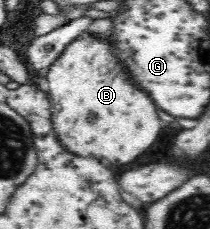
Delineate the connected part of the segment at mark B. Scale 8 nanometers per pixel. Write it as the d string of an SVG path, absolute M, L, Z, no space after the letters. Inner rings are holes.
M88 32L79 35L53 61L44 78L49 83L50 93L57 106L56 115L53 116L57 138L69 151L101 159L109 167L133 162L135 156L141 156L151 142L157 140L161 126L165 126L151 96L139 84L135 84L129 67L117 57L117 43L113 43L111 38L100 38Z

